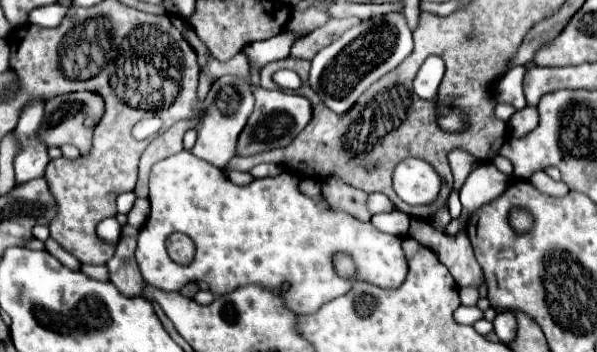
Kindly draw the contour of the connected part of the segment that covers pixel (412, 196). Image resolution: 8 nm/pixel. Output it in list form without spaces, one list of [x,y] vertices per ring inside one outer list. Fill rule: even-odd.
[[[403,159],[393,171],[393,189],[409,205],[431,203],[441,187],[439,175],[421,159]]]

